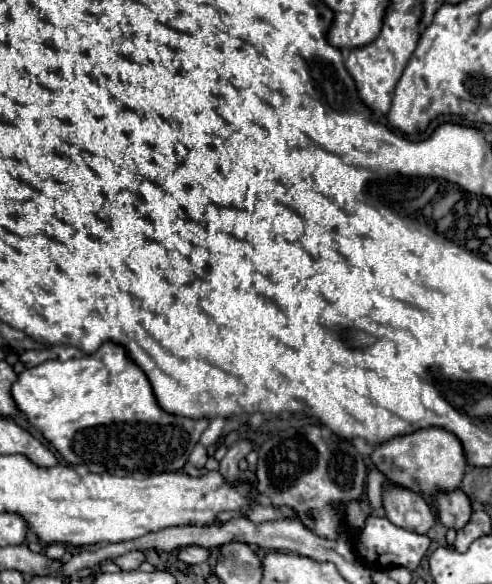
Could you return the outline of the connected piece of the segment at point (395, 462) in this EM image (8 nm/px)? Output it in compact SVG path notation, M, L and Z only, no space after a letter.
M425 428L383 442L373 450L371 462L385 476L387 482L399 482L399 486L411 486L411 490L419 490L419 494L429 498L435 498L439 490L443 492L457 490L463 480L463 470L467 466L461 442L451 432L441 428Z

